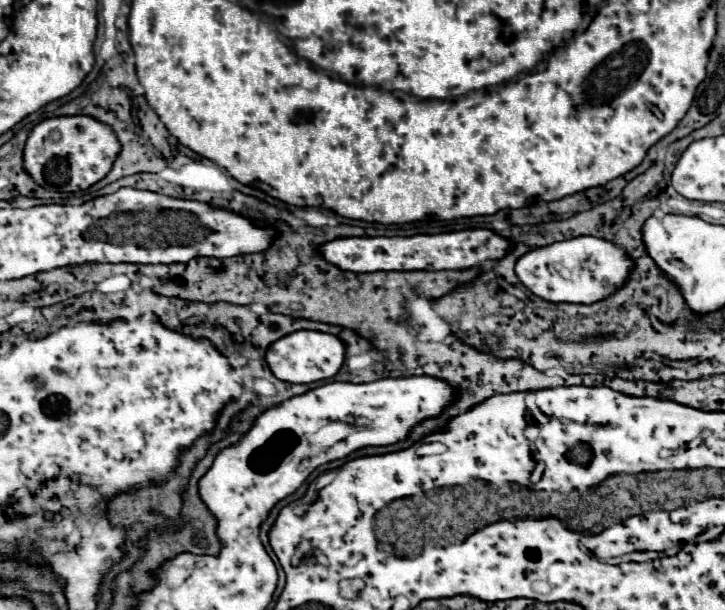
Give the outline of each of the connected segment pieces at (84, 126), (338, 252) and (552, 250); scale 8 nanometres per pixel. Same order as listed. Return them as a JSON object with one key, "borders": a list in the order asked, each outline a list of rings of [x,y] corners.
{"borders":[[[[90,116],[48,118],[36,124],[26,140],[24,170],[32,176],[36,184],[40,184],[42,188],[48,186],[48,190],[86,190],[110,172],[116,152],[120,152],[120,142],[116,140],[116,136],[112,136],[112,130],[106,124],[100,124]]],[[[460,230],[446,234],[416,234],[416,236],[350,236],[324,242],[318,250],[322,258],[340,270],[376,272],[376,270],[462,270],[486,260],[500,260],[508,252],[508,240],[492,230]]],[[[578,236],[526,252],[516,262],[516,276],[530,292],[548,302],[592,304],[604,300],[604,296],[610,296],[624,284],[624,276],[628,276],[628,260],[624,260],[624,252],[620,252],[616,244],[608,244],[608,240]]]]}

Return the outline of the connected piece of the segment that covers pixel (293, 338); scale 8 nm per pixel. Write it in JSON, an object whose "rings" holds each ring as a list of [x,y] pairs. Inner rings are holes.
{"rings":[[[300,330],[276,340],[266,352],[266,362],[272,374],[284,382],[294,382],[294,384],[318,382],[332,378],[340,370],[344,362],[344,344],[336,336],[328,333]],[[296,350],[298,350],[298,360],[296,360]]]}

